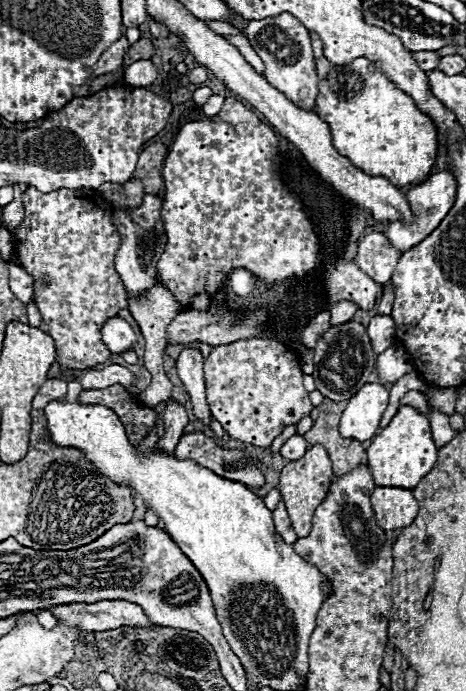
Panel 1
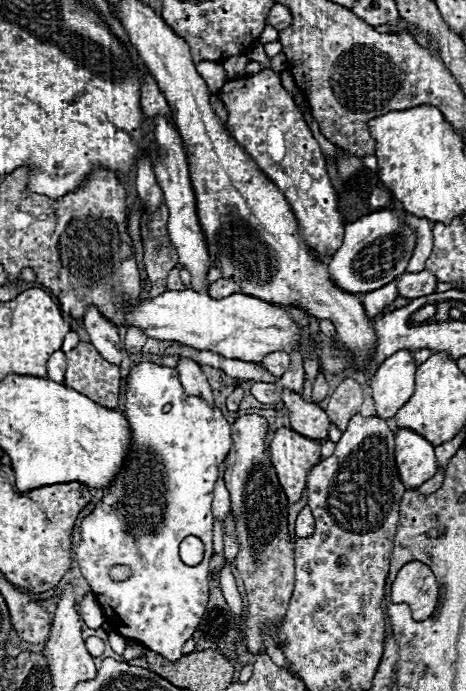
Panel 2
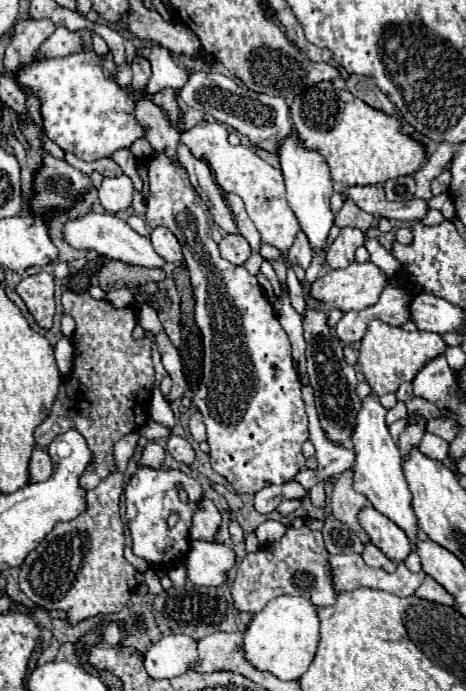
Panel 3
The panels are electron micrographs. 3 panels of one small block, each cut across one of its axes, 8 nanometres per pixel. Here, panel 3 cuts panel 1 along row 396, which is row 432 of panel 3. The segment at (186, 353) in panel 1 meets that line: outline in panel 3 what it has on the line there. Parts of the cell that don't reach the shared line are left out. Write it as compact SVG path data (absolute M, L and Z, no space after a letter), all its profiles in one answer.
M194 412L192 414L190 424L188 424L188 430L190 430L190 434L194 436L196 442L206 440L206 428L204 428L204 420L202 420L202 414L200 412Z

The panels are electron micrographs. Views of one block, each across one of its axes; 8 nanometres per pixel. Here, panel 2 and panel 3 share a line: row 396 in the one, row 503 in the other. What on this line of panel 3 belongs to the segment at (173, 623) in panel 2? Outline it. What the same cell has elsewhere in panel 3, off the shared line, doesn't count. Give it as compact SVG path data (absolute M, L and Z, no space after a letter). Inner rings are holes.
M140 466L138 472L130 478L130 482L124 488L126 496L126 520L128 530L132 534L132 552L140 558L144 558L150 568L170 570L172 566L184 564L184 558L188 554L188 532L192 526L192 516L198 508L198 502L204 498L202 486L192 476L180 472L180 470L164 470L164 468L148 468ZM176 484L184 484L188 492L188 502L184 504L178 498ZM170 512L178 512L178 522L174 528L168 526Z

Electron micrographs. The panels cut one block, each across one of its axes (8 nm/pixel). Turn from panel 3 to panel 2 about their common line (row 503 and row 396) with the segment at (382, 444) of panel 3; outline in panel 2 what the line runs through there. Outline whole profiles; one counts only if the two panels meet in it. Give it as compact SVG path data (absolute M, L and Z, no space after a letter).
M408 350L388 356L370 380L376 416L392 418L414 394L416 364Z

